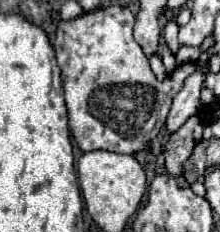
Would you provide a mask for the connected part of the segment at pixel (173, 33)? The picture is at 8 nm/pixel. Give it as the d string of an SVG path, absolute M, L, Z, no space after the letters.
M172 18L172 20L168 20L168 24L166 24L166 28L164 28L164 40L166 40L166 44L170 46L170 50L176 54L178 52L178 40L176 40L176 36L178 36L178 24L176 24L176 20Z

